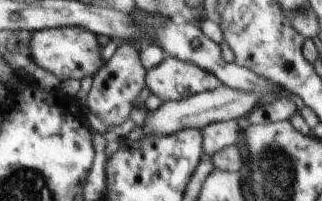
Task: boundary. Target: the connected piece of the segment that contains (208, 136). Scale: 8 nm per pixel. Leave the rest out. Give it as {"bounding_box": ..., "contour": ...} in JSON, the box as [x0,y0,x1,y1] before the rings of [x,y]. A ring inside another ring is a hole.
{"bounding_box":[202,120,242,158],"contour":[[[240,120],[214,122],[202,128],[202,158],[223,154],[224,149],[235,143],[236,135],[242,128]]]}

